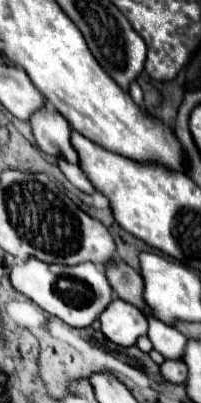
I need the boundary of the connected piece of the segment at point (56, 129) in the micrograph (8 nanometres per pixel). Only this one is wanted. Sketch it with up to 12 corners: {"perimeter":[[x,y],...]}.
{"perimeter":[[47,103],[29,125],[41,151],[77,163],[71,127]]}

